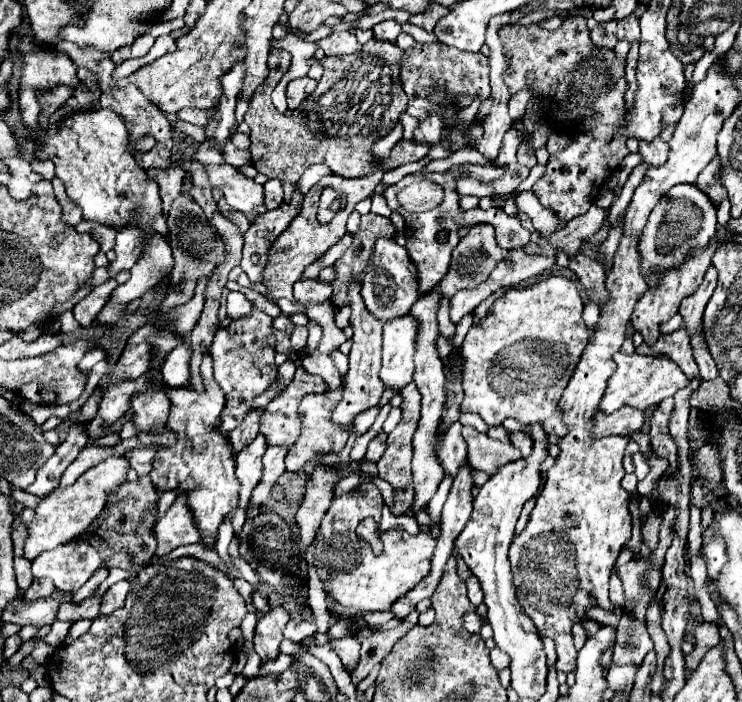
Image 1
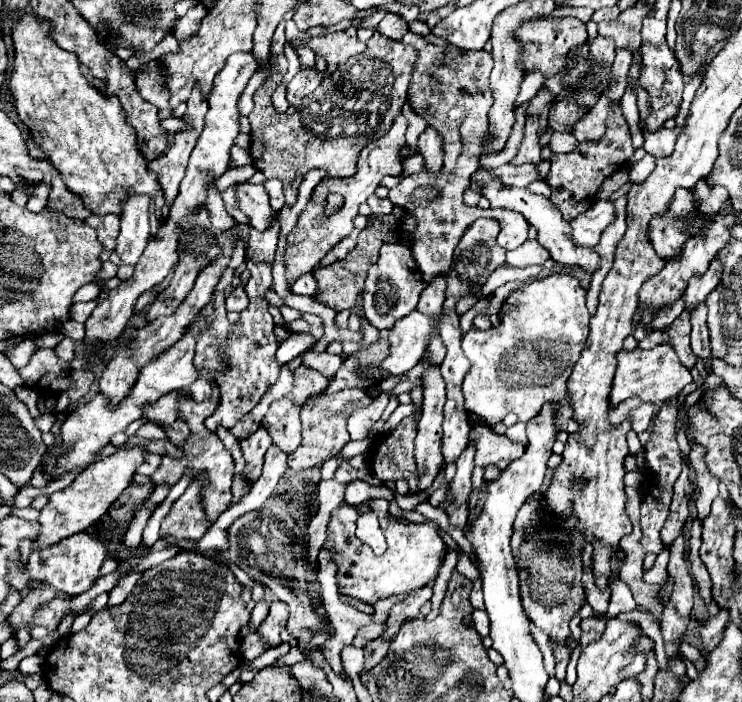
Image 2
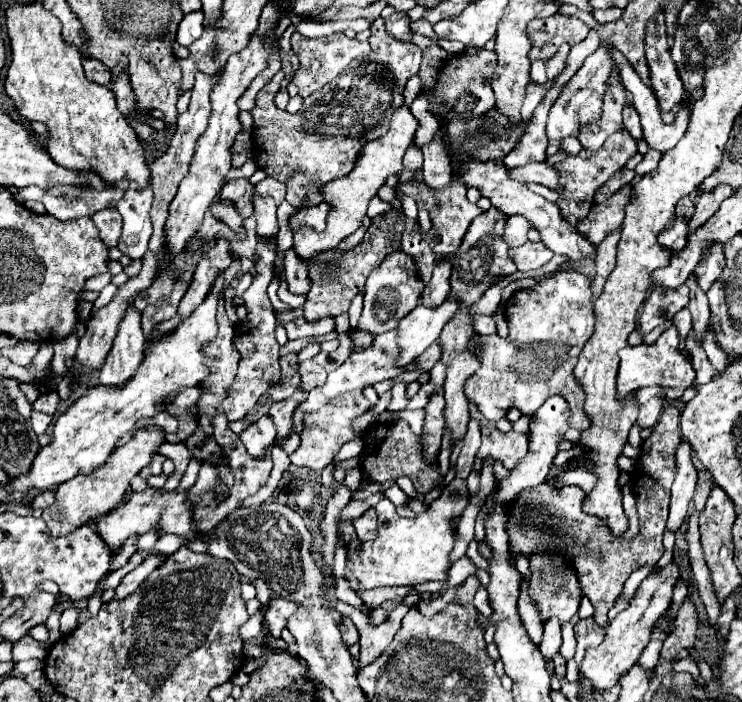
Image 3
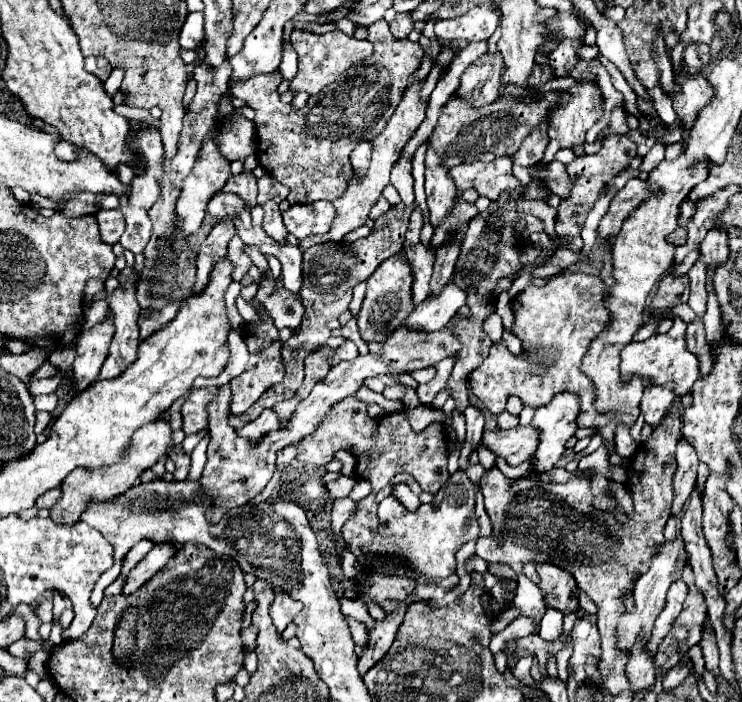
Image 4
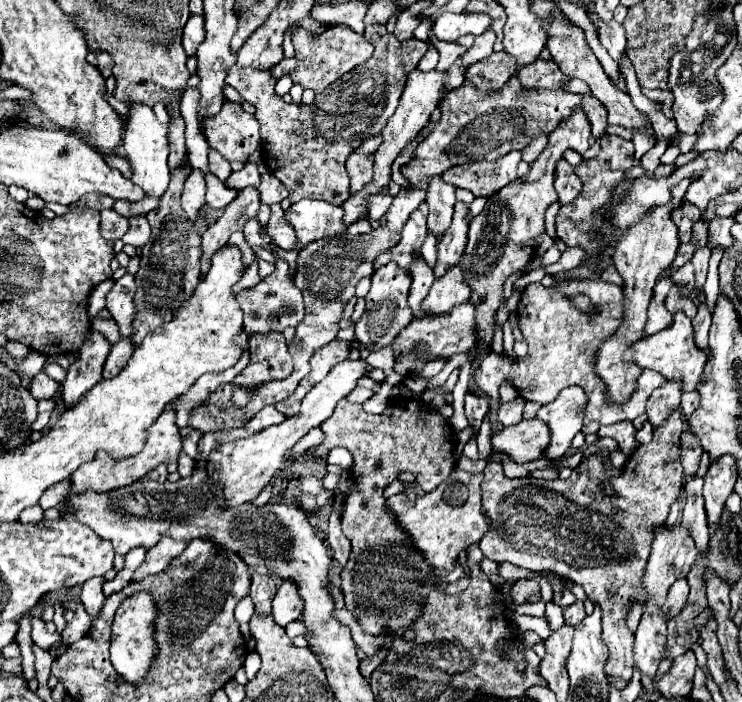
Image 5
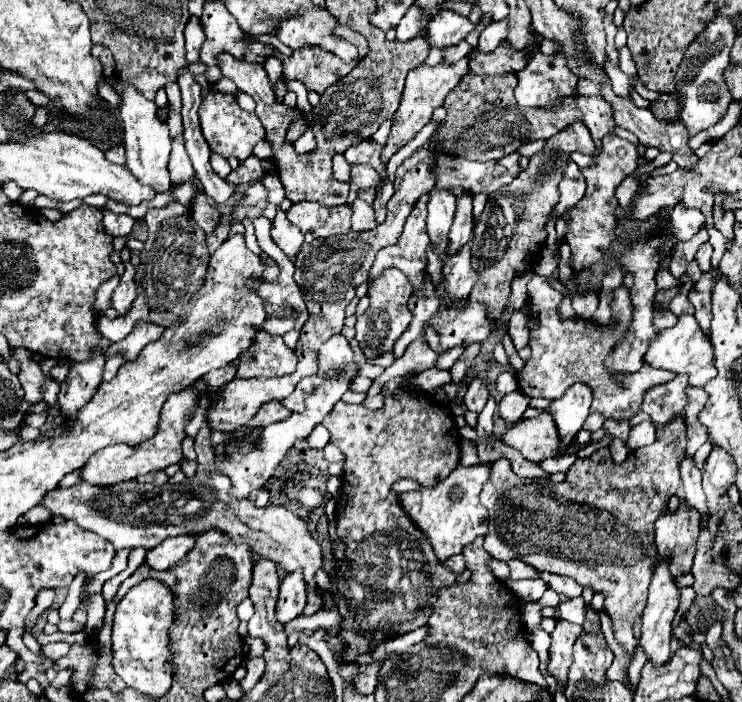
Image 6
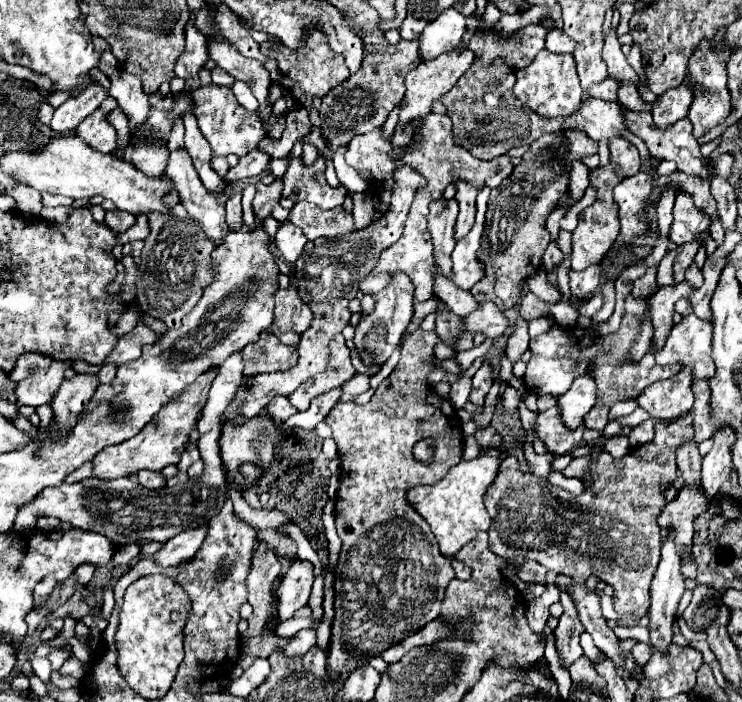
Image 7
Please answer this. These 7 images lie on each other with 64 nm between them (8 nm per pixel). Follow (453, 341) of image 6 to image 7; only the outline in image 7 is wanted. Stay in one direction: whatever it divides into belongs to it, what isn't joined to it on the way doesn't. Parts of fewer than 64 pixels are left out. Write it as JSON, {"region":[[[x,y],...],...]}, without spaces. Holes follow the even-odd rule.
{"region":[[[482,302],[478,306],[478,310],[470,312],[464,318],[464,330],[470,332],[480,332],[486,338],[498,338],[502,336],[506,330],[510,328],[510,320],[506,318],[506,314],[502,310],[496,308],[496,304],[492,302]]]}

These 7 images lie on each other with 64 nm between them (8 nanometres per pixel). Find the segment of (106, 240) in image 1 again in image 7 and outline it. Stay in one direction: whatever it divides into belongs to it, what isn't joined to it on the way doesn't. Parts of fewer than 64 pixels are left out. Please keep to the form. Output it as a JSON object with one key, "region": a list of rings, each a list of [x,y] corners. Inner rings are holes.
{"region":[[[108,210],[108,212],[106,212],[106,224],[108,224],[108,228],[114,230],[114,232],[124,232],[124,230],[128,230],[134,222],[136,222],[136,216],[132,216],[130,212],[120,212],[120,210]]]}

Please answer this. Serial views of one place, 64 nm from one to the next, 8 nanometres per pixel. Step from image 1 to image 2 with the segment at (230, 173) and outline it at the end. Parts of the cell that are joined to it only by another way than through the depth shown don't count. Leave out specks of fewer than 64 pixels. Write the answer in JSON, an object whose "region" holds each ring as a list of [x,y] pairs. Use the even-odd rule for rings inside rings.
{"region":[[[250,182],[240,184],[238,200],[240,200],[240,208],[248,214],[250,224],[258,232],[264,232],[264,228],[272,224],[272,216],[276,216],[276,212],[272,210],[270,196],[262,184],[250,184]]]}

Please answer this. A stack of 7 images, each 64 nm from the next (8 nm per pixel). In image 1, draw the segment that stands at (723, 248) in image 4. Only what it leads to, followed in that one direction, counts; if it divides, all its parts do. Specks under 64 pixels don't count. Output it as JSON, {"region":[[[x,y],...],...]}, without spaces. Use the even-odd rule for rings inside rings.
{"region":[[[708,268],[702,284],[696,288],[696,292],[692,296],[686,296],[680,304],[680,314],[688,326],[688,334],[696,334],[702,330],[702,314],[704,314],[704,308],[716,288],[716,282],[718,282],[718,276],[716,276],[716,268]]]}

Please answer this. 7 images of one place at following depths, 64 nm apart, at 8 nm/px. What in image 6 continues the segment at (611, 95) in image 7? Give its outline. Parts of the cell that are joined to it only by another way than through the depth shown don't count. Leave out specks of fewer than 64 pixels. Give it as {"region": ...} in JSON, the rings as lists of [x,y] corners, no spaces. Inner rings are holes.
{"region":[[[584,78],[579,79],[577,92],[582,96],[601,96],[600,87],[592,81]]]}

